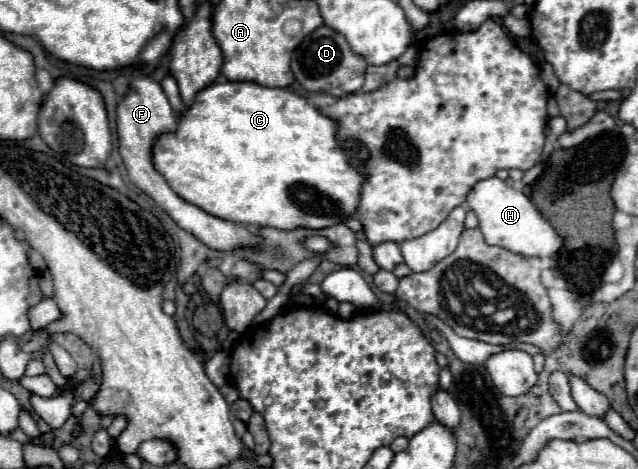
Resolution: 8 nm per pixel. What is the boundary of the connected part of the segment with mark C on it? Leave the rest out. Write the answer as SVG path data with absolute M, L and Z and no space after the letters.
M215 82L201 90L193 102L193 106L181 114L179 126L171 134L159 136L159 140L153 146L153 164L155 168L165 176L169 186L187 202L199 206L207 214L213 214L217 218L229 220L229 222L239 222L239 224L257 224L257 226L271 226L279 230L295 230L295 228L311 228L311 230L321 230L335 226L339 222L347 222L349 218L355 218L357 206L359 206L359 190L361 184L365 182L365 174L357 170L353 160L357 162L367 162L369 154L363 146L347 150L341 146L337 140L337 122L325 114L321 114L315 106L311 106L301 94L289 90L289 88L267 88L257 82Z

